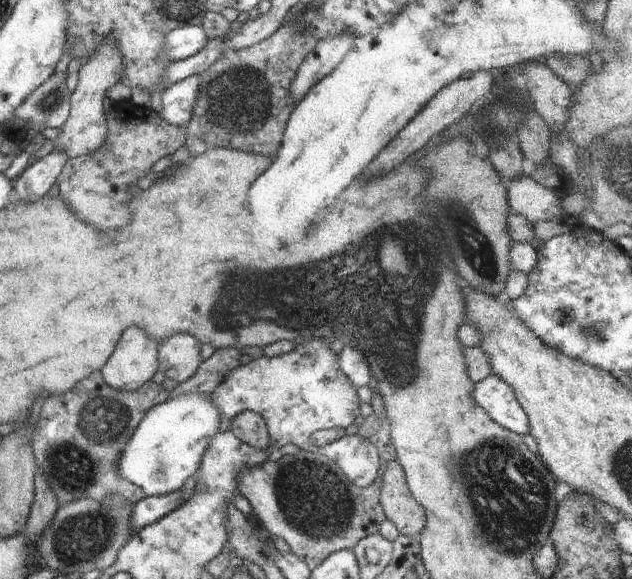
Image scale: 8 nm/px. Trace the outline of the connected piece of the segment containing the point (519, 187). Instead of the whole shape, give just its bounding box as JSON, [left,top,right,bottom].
[506,175,567,222]

